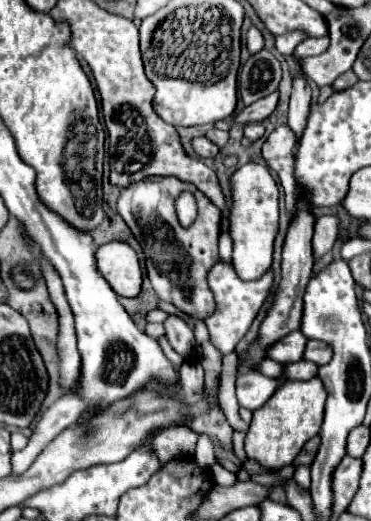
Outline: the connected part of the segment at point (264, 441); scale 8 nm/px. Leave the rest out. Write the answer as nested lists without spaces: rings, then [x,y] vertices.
[[[318,378],[308,382],[294,382],[288,380],[280,384],[274,396],[258,410],[254,410],[250,430],[246,434],[246,454],[248,458],[256,460],[266,470],[280,470],[294,462],[302,446],[320,432],[322,418],[324,418],[324,402],[326,390]]]

